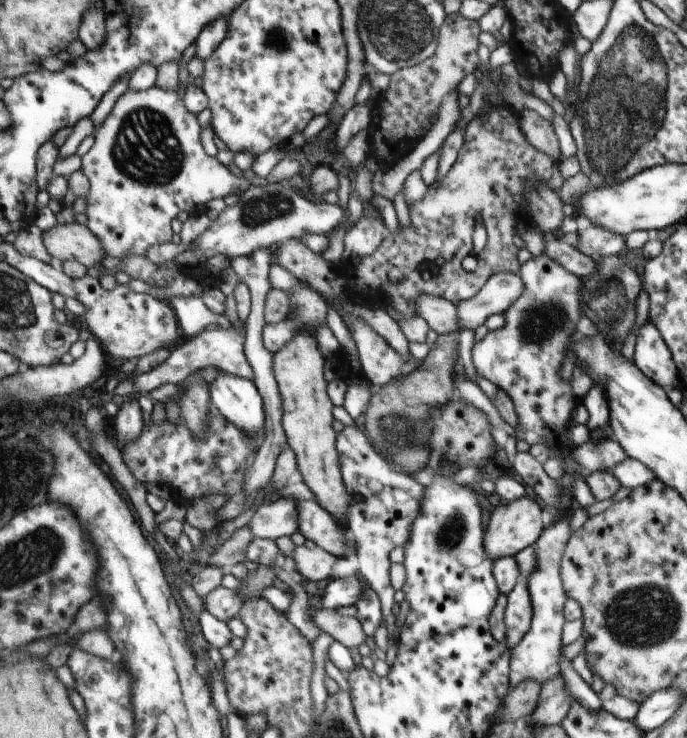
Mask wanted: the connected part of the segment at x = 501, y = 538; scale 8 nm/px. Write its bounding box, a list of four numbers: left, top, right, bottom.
[484,495,543,560]

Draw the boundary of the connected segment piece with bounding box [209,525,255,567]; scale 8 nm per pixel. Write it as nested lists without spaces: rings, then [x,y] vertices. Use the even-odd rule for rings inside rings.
[[[245,525],[236,530],[228,540],[226,540],[221,548],[213,554],[213,558],[209,560],[209,565],[235,566],[242,562],[247,563],[247,546],[253,542],[255,534],[251,532],[251,528]]]

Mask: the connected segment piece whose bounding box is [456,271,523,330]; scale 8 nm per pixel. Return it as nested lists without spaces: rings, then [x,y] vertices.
[[[505,271],[488,278],[475,296],[460,300],[456,306],[459,329],[474,330],[491,315],[504,310],[522,293],[523,281],[518,273]]]

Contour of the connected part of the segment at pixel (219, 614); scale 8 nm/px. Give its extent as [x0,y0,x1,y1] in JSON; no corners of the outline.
[203,586,244,622]

